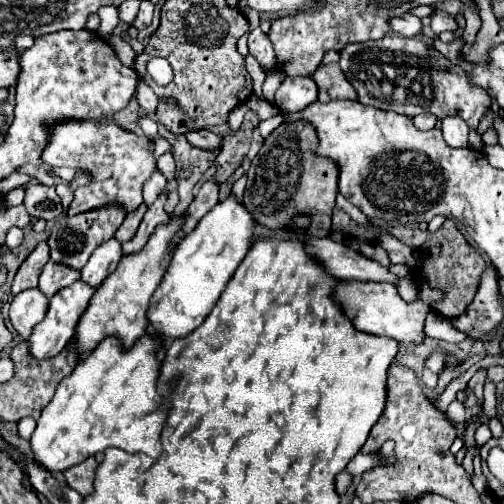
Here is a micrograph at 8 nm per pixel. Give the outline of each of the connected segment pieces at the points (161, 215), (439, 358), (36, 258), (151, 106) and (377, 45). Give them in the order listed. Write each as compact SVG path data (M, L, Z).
M164 189L164 191L160 193L160 197L158 197L150 207L148 207L148 211L146 211L146 215L144 215L144 219L142 219L138 231L136 231L136 235L134 235L130 241L124 243L124 253L140 251L140 249L144 247L144 243L148 241L148 237L152 235L154 227L160 225L160 223L164 223L164 221L168 221L168 213L164 211L166 195L168 195L168 191Z
M436 349L436 351L432 351L430 355L428 355L428 359L424 361L424 367L426 369L430 369L432 373L436 373L436 375L440 375L442 373L442 367L444 367L444 355Z
M40 241L36 245L36 249L28 255L28 259L20 265L14 283L12 283L12 295L30 289L30 287L38 287L38 277L42 267L50 261L50 253L48 253L48 243Z
M139 75L141 79L141 84L137 86L137 97L142 108L142 111L145 114L151 115L155 113L158 104L159 98L153 92L153 90L142 81L142 76Z
M386 35L378 41L350 43L340 51L340 69L356 89L360 103L384 111L396 111L408 117L432 113L438 119L458 115L470 127L478 127L480 117L490 107L488 93L472 85L458 63L452 63L422 39Z

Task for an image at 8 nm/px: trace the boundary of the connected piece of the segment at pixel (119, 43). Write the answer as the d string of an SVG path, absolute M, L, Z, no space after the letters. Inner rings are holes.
M112 34L108 39L109 44L116 51L118 58L123 65L134 68L134 51L132 47L124 42L120 37Z

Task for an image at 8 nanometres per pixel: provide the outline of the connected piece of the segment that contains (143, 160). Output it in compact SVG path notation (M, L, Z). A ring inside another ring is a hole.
M114 117L104 121L56 121L48 127L48 145L42 151L42 161L52 167L80 167L90 169L94 175L88 189L74 193L68 207L68 215L76 215L98 209L110 203L122 203L128 211L134 211L142 203L142 185L156 169L156 159L152 155L152 143L148 137L134 135L122 129Z

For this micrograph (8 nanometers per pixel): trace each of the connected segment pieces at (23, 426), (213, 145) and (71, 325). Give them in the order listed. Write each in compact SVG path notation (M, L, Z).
M28 417L26 419L20 419L18 421L18 433L20 433L20 437L30 441L30 437L34 433L34 427L36 427L36 421L34 419L28 419Z
M200 129L200 131L192 131L192 133L186 133L186 139L190 145L202 149L202 151L216 151L222 143L222 137L208 131L208 129Z
M76 281L74 285L60 289L60 291L50 299L50 311L46 313L44 321L40 321L40 323L36 325L36 329L32 331L32 337L28 339L28 343L30 343L30 353L32 353L36 359L54 357L54 355L58 355L58 353L64 349L64 345L74 337L76 325L78 325L82 313L86 311L86 307L90 305L90 299L94 297L94 293L96 293L96 287L84 285L84 281Z

